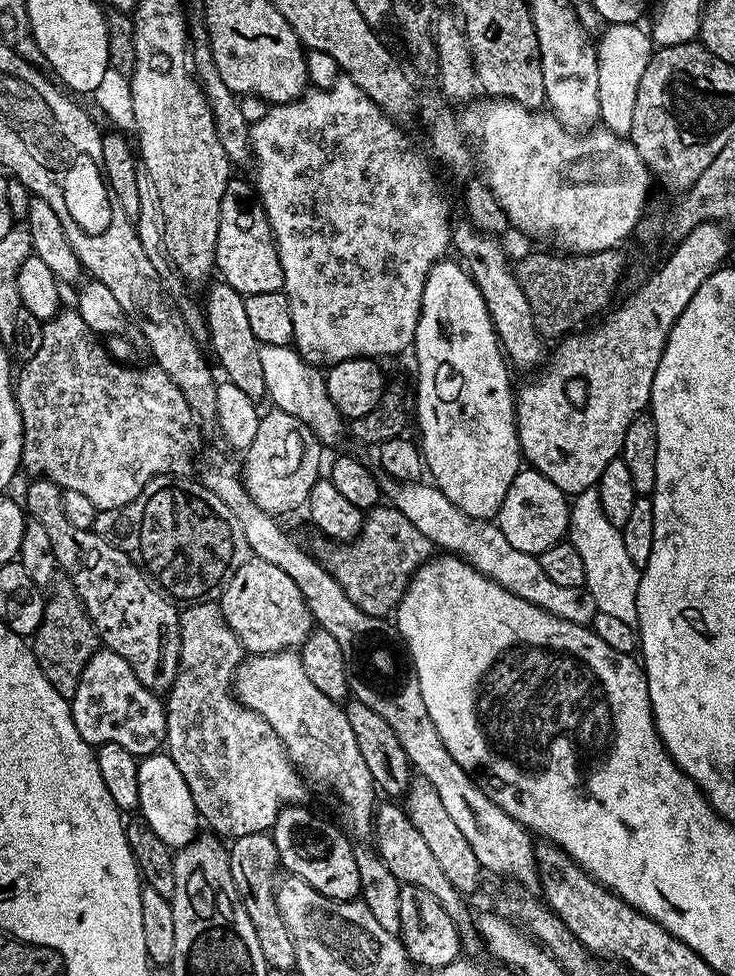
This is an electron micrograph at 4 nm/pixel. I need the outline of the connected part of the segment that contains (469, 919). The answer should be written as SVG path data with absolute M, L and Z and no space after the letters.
M396 802L384 803L377 807L374 817L374 837L376 836L374 846L378 855L386 862L390 874L394 874L394 878L400 880L401 885L417 884L422 890L434 894L434 898L438 898L442 910L446 910L446 914L450 914L450 918L456 924L456 929L460 931L463 947L465 949L474 947L475 944L478 944L478 933L474 927L473 913L468 913L468 908L464 905L465 897L454 885L450 884L450 879L446 878L441 866L438 866L433 851L426 846L425 839L418 834L414 823L408 820L405 809Z

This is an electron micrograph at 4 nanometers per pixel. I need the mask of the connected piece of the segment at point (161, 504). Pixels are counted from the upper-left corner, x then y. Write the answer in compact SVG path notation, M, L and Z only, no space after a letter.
M156 476L146 487L142 490L142 494L138 494L138 498L134 498L134 502L130 502L126 506L121 508L106 508L97 511L94 518L94 526L91 531L97 532L103 540L110 541L111 544L115 544L117 548L123 550L127 556L131 558L136 564L140 565L141 569L155 583L158 585L161 592L165 596L171 598L173 601L181 602L185 605L192 605L198 603L210 603L212 601L219 601L220 595L226 590L226 586L230 583L230 578L235 574L240 566L249 560L250 553L248 550L248 543L246 538L242 534L242 530L238 526L238 522L234 518L234 514L230 514L230 508L226 506L226 502L222 502L222 498L218 498L218 494L214 494L204 483L199 479L188 480L192 478L181 478L178 476Z

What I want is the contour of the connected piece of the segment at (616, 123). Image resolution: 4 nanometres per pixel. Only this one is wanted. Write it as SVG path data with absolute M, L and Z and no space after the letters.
M616 23L607 25L599 42L596 42L595 54L598 64L598 98L600 120L603 127L616 136L631 135L635 99L643 71L649 65L654 51L651 35L641 25Z

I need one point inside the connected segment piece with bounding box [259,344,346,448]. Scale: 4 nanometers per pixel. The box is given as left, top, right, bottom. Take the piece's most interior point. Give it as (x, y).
(295, 386)

